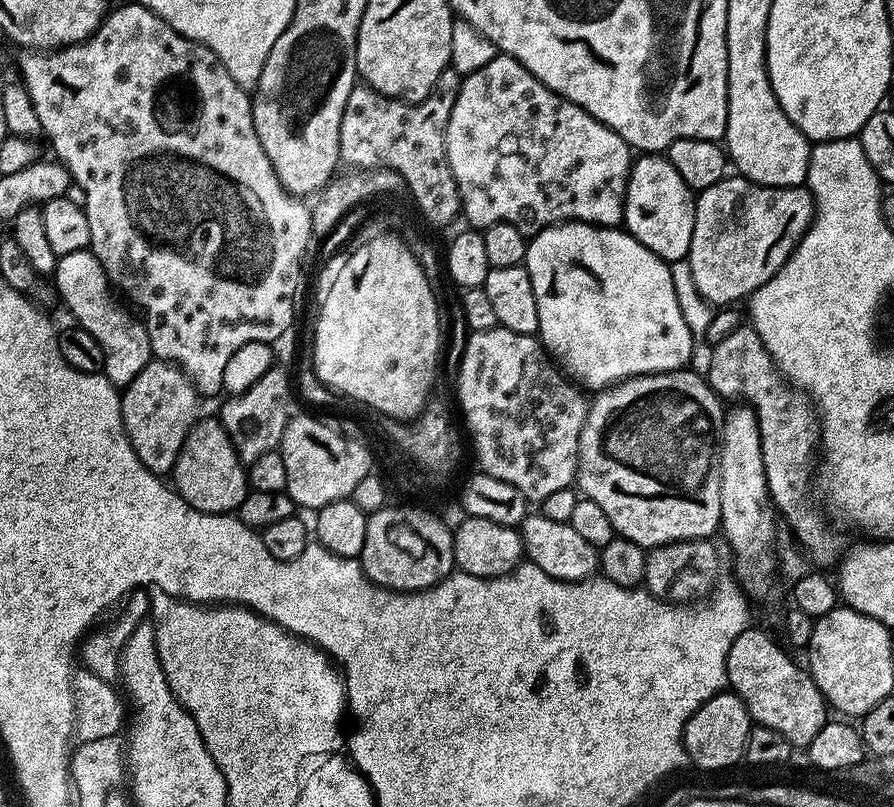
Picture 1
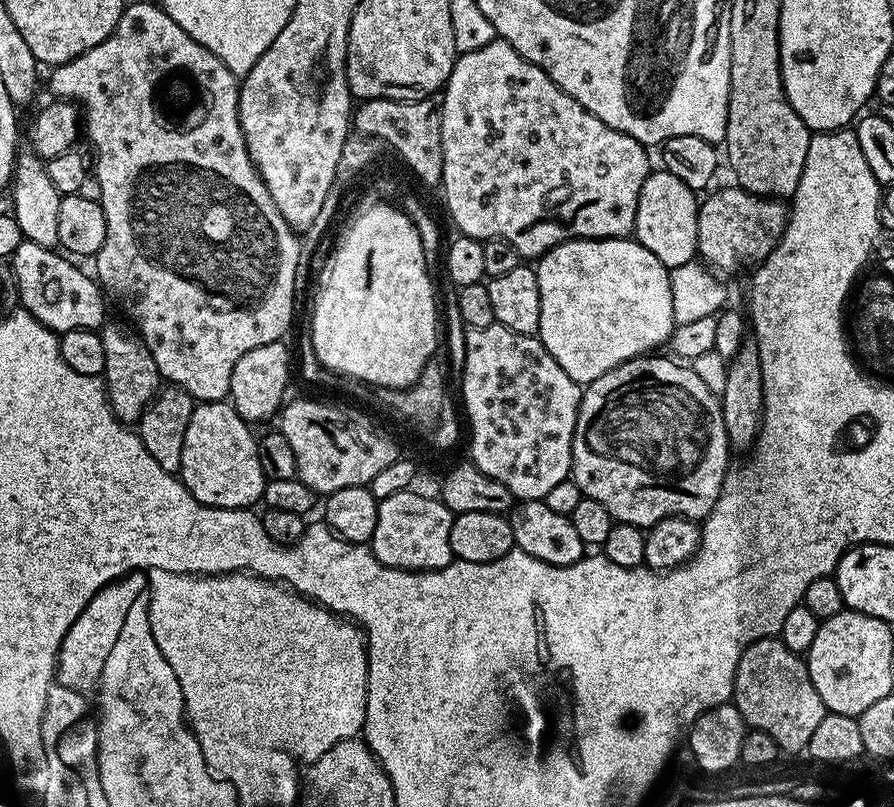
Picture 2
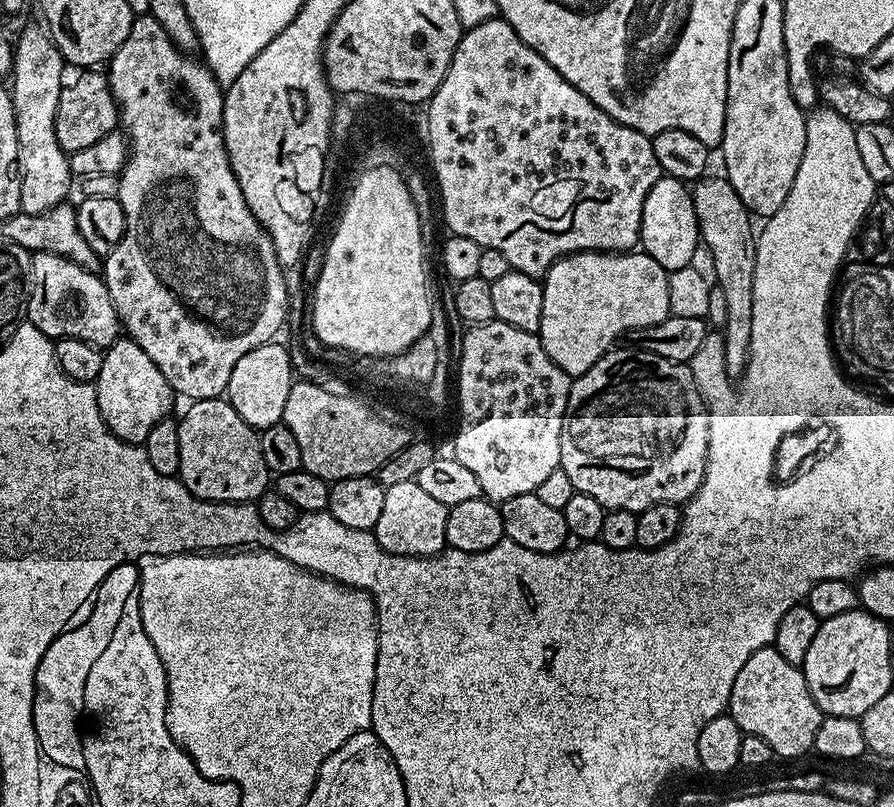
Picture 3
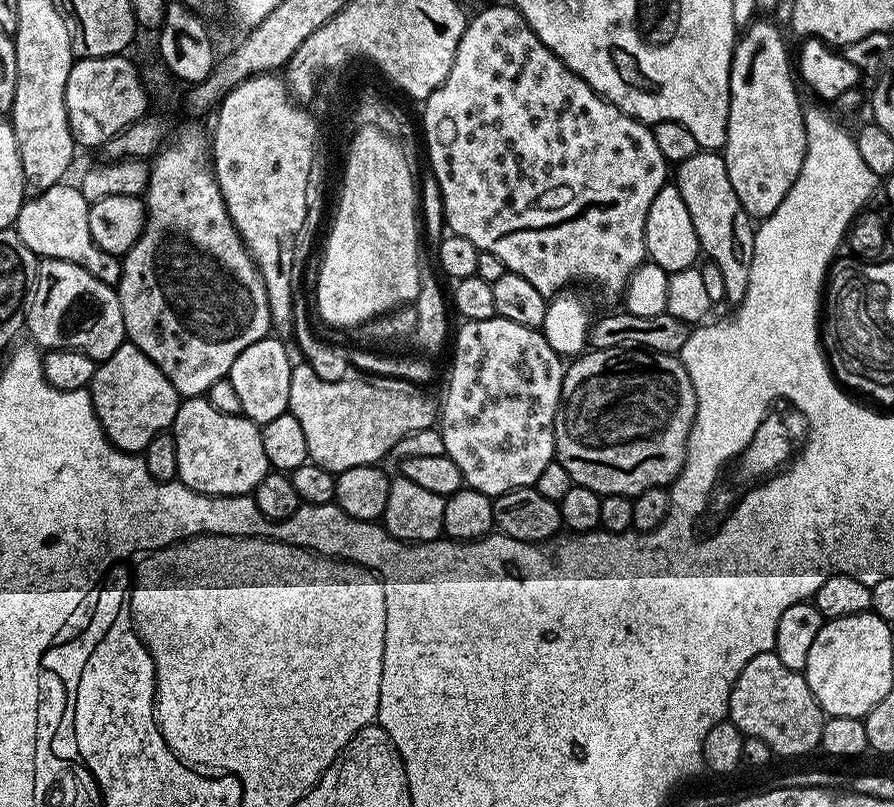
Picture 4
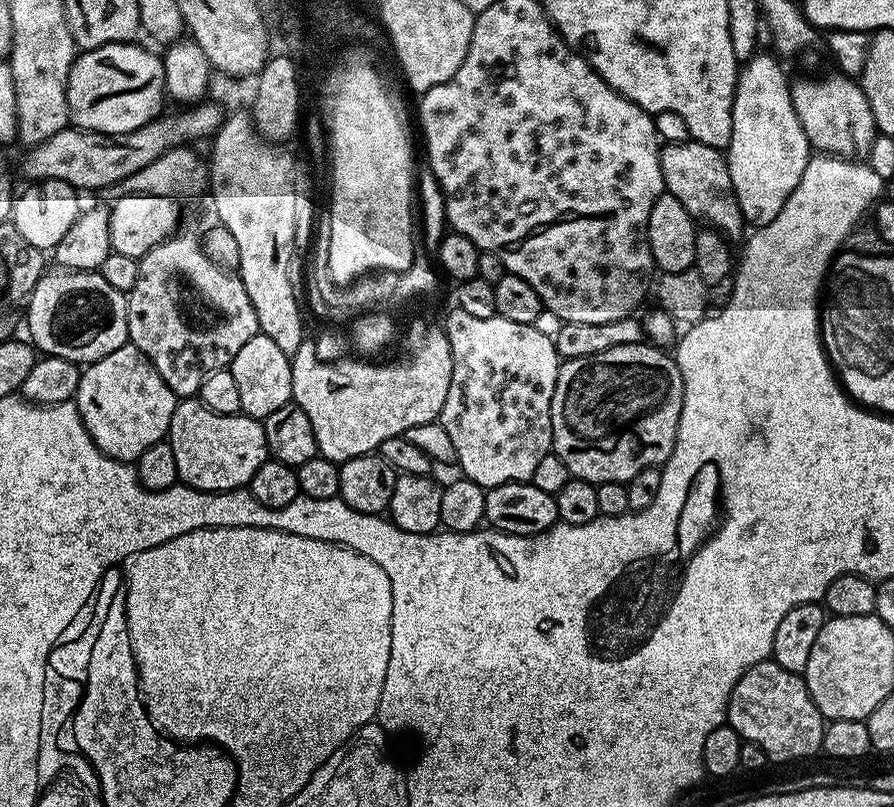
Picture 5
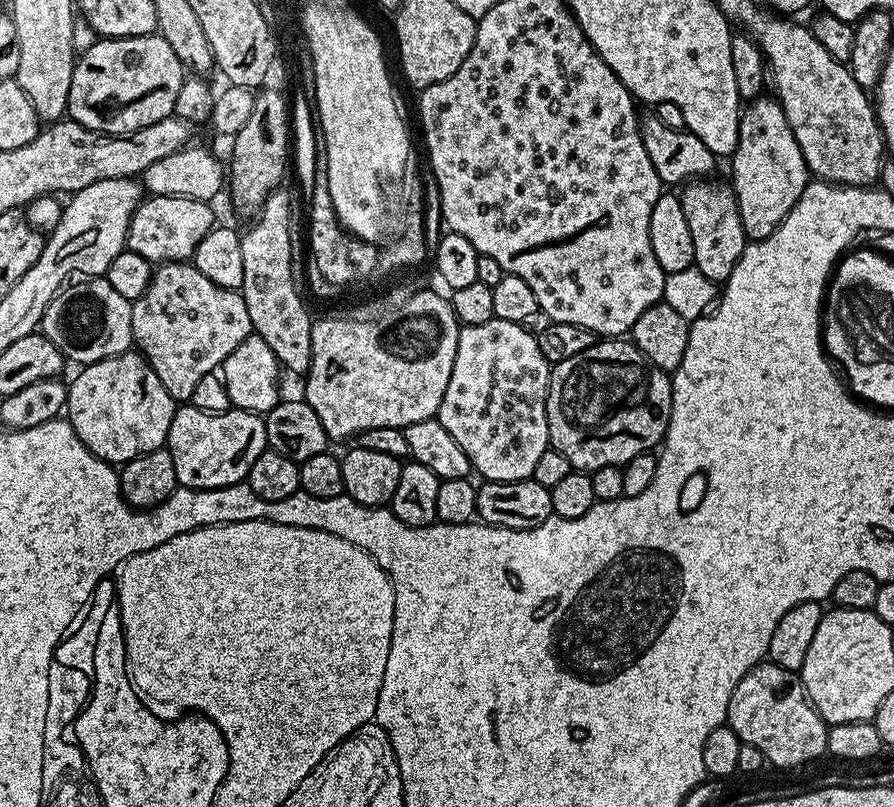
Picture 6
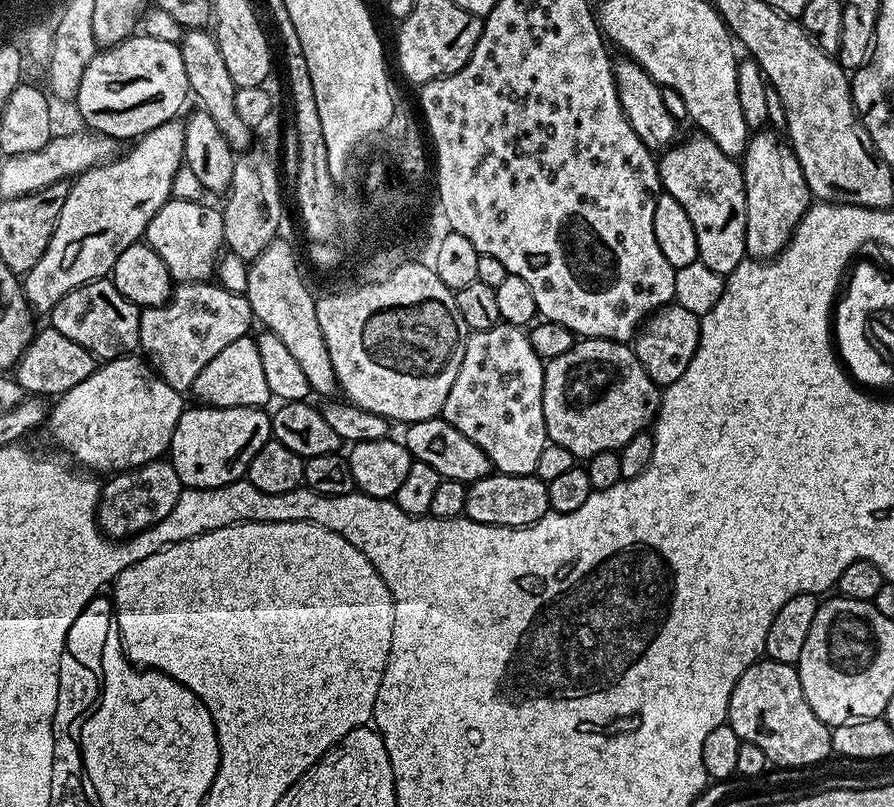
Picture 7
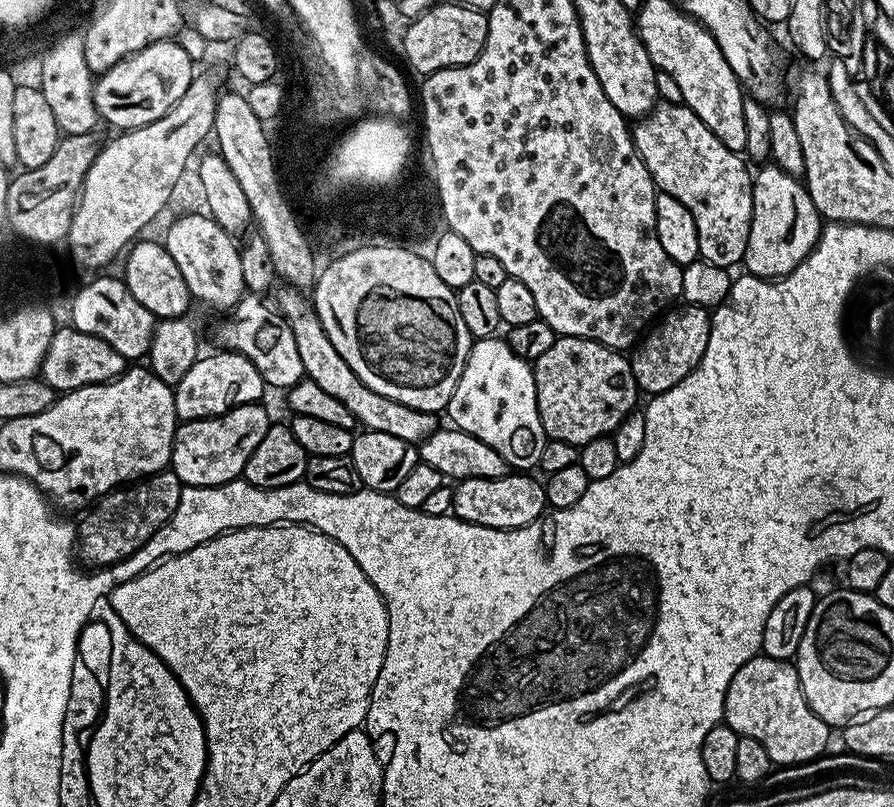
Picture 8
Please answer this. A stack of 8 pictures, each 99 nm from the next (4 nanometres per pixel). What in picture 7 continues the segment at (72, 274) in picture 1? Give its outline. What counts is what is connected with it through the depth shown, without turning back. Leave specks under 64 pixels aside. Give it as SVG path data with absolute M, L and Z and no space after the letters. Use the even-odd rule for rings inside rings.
M139 355L118 356L115 360L101 363L92 371L90 378L86 378L86 382L78 382L78 386L66 390L51 405L46 431L48 430L53 442L61 448L59 451L69 452L73 456L71 459L81 469L92 474L127 472L130 468L141 468L151 460L161 459L171 449L174 426L178 426L178 418L186 407L184 399L181 393L166 386L166 382L154 371L152 365Z

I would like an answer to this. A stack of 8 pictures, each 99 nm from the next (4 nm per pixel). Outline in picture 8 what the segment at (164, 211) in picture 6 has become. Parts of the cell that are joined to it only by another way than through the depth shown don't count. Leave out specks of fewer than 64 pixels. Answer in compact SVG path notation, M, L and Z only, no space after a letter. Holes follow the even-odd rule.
M207 214L201 216L180 216L162 236L162 243L173 262L181 271L189 292L204 304L213 304L216 308L231 309L239 303L246 289L242 278L241 249L233 237L218 222Z

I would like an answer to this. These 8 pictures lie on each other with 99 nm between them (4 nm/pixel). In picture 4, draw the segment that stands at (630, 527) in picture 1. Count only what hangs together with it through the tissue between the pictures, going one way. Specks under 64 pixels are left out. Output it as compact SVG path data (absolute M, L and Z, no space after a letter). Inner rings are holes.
M630 348L588 350L564 369L560 405L556 411L555 463L566 466L573 484L602 496L635 498L642 490L668 488L683 470L688 439L696 417L696 395L683 364L666 352Z

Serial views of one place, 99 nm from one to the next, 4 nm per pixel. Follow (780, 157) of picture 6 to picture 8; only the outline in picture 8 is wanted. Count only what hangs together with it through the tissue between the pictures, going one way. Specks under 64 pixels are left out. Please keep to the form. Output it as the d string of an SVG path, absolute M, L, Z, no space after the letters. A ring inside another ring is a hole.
M775 166L752 177L752 221L742 264L747 275L761 278L789 276L816 249L822 217L807 187L797 177Z

